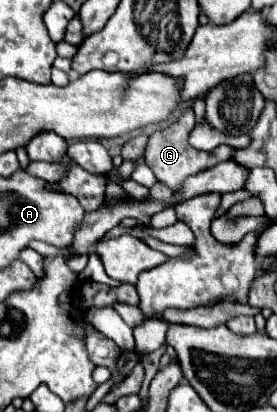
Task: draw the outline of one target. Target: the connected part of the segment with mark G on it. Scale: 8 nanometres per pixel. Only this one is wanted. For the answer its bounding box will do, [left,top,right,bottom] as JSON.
[143,107,233,191]

